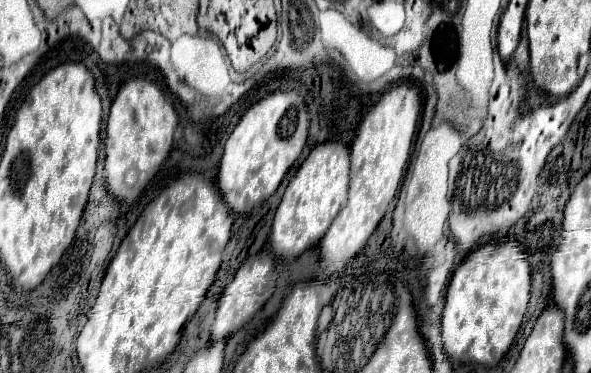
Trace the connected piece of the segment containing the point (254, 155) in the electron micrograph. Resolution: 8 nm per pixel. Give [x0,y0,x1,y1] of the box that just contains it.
[217,90,307,212]

